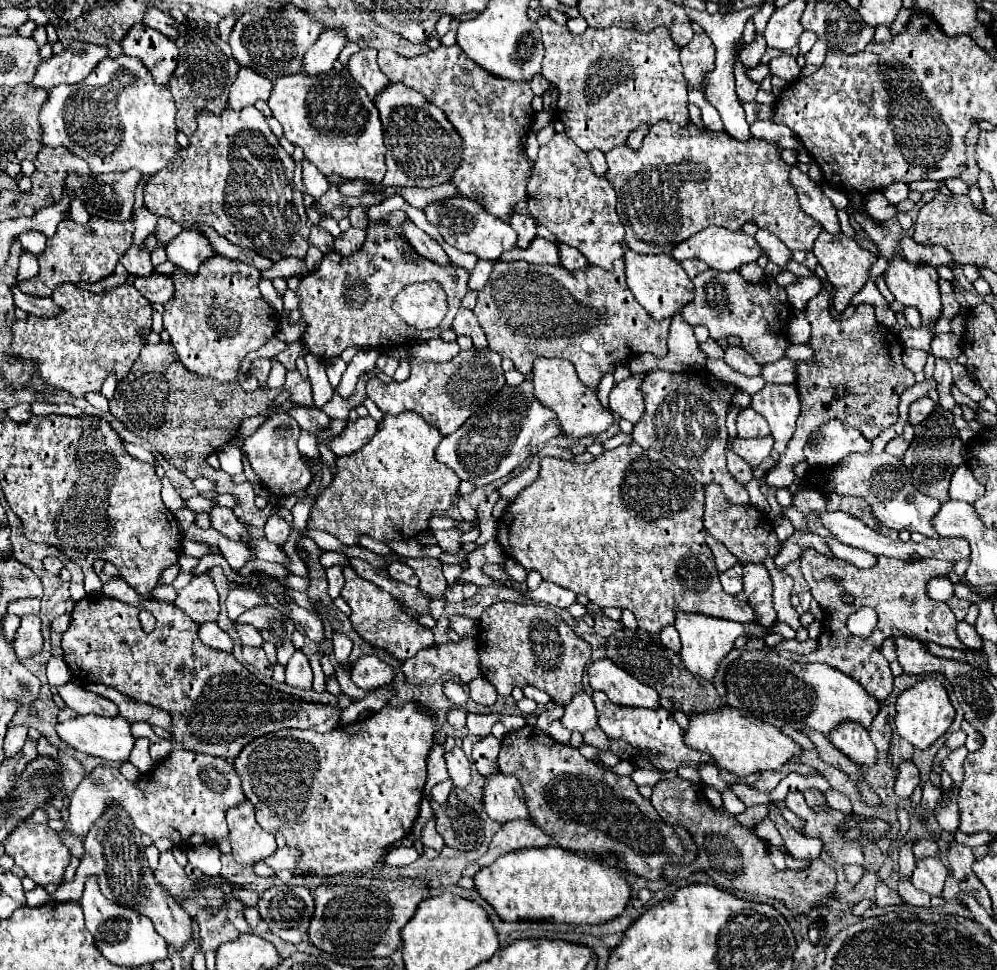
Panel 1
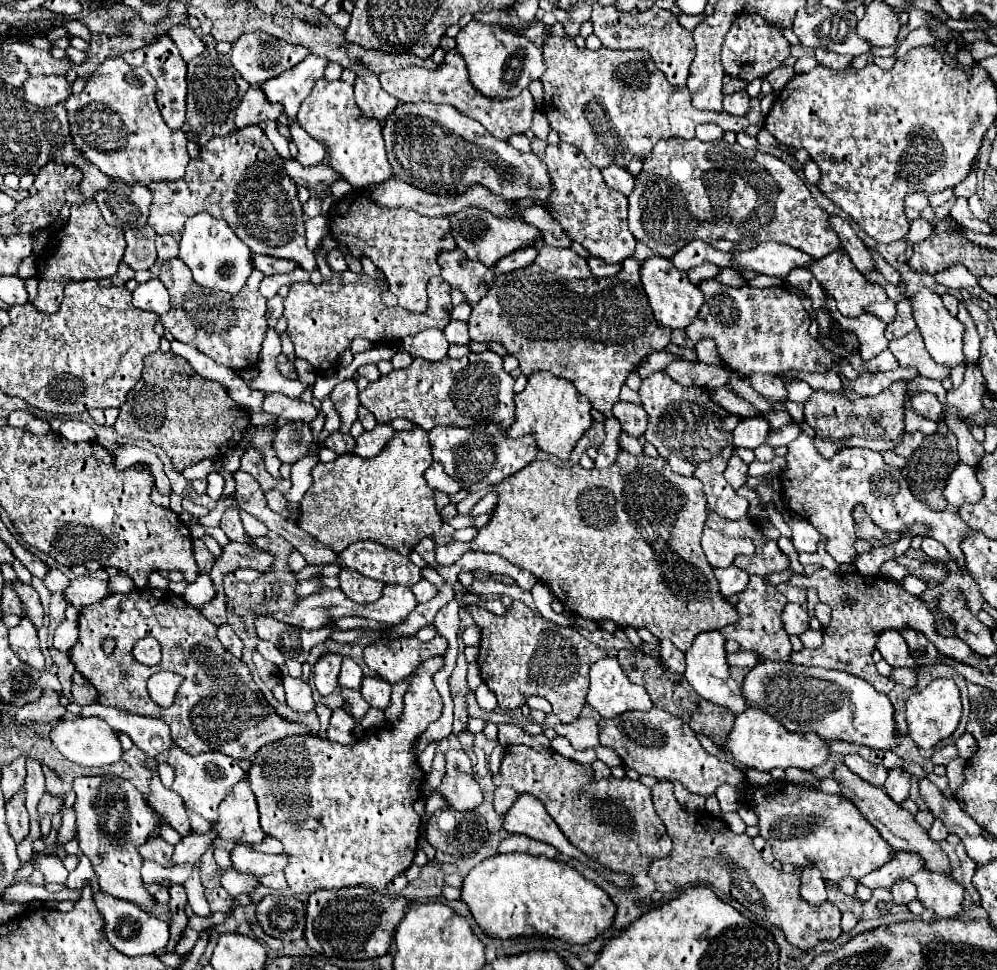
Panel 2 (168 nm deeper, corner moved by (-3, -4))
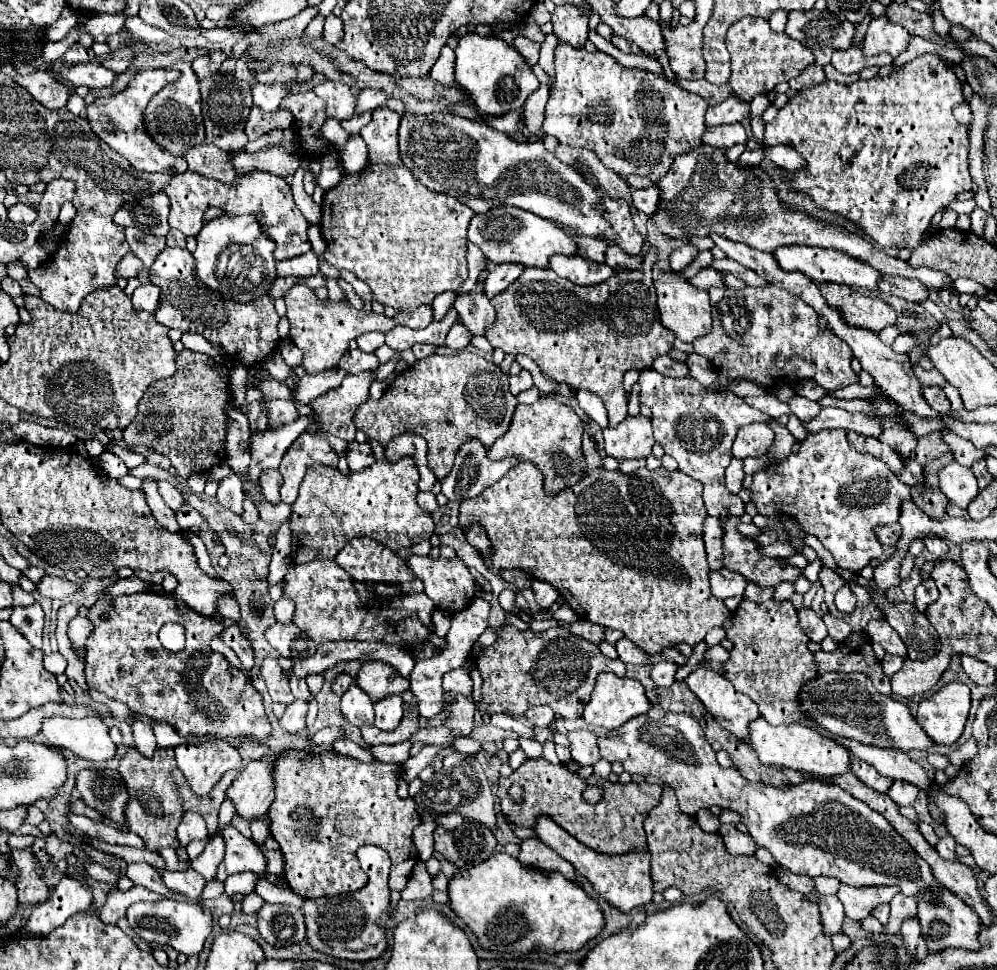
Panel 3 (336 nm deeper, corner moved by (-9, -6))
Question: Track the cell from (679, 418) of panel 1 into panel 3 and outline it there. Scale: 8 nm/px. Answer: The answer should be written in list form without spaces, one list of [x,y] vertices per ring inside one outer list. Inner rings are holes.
[[[647,367],[639,373],[639,401],[651,409],[651,423],[655,431],[655,441],[659,441],[667,455],[679,463],[679,471],[703,483],[703,499],[707,513],[717,519],[745,513],[745,505],[737,495],[731,495],[725,489],[725,467],[729,461],[719,461],[721,457],[731,457],[733,437],[737,429],[753,422],[769,422],[769,415],[759,409],[749,407],[741,398],[731,391],[709,393],[693,377],[671,379],[655,369]]]

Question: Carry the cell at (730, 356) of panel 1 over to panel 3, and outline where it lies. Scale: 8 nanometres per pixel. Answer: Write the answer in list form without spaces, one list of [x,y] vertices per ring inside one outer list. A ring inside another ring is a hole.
[[[793,397],[793,399],[789,401],[789,409],[791,409],[791,413],[795,413],[795,415],[799,417],[801,423],[809,423],[809,421],[811,421],[813,417],[817,417],[819,411],[821,411],[819,403],[809,401],[809,399],[805,399],[805,397]]]

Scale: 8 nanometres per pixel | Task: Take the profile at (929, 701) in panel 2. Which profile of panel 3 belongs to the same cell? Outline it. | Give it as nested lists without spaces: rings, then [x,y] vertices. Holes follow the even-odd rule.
[[[953,681],[923,699],[917,707],[915,719],[935,743],[953,745],[963,733],[969,707],[969,687],[961,681]]]

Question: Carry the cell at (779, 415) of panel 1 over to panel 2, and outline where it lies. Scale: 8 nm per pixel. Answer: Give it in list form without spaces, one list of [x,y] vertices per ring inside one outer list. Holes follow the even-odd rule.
[[[801,433],[793,443],[787,445],[787,469],[783,471],[783,496],[788,510],[805,517],[819,533],[827,537],[827,551],[837,563],[853,563],[855,561],[854,521],[852,515],[848,519],[853,505],[863,503],[867,515],[871,515],[873,523],[886,532],[903,533],[909,531],[911,525],[925,525],[925,535],[937,539],[947,547],[947,551],[955,557],[959,567],[963,563],[963,551],[959,543],[963,535],[967,535],[969,527],[959,519],[957,513],[951,511],[933,511],[927,503],[921,503],[911,489],[907,487],[905,477],[899,469],[885,465],[881,455],[863,447],[849,447],[837,453],[833,459],[823,459],[813,443],[813,439]]]

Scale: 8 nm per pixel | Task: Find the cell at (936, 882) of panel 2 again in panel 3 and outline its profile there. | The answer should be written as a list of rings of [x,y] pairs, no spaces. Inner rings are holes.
[[[941,889],[941,907],[939,905],[919,905],[917,909],[917,919],[921,923],[921,933],[925,937],[929,953],[945,951],[951,947],[959,949],[979,949],[979,931],[981,931],[981,921],[977,913],[967,907],[959,897],[949,893],[947,889]]]

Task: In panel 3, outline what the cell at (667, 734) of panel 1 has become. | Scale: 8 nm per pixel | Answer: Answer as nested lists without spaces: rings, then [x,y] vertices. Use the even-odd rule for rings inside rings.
[[[653,705],[649,713],[627,721],[619,729],[611,731],[607,737],[601,737],[597,745],[599,745],[599,755],[605,761],[609,763],[619,761],[627,773],[643,775],[643,777],[653,775],[661,783],[669,783],[669,787],[677,795],[679,809],[687,815],[695,815],[699,809],[707,809],[713,805],[735,811],[737,815],[741,815],[741,821],[747,827],[747,833],[751,835],[755,845],[771,851],[771,855],[781,867],[787,867],[797,875],[807,875],[811,879],[819,875],[827,875],[853,887],[897,885],[903,895],[919,895],[923,891],[935,895],[941,889],[939,881],[931,873],[931,867],[915,853],[915,849],[891,827],[891,823],[881,813],[869,809],[863,801],[855,799],[851,793],[843,791],[837,785],[805,781],[785,791],[785,789],[745,781],[745,777],[739,771],[719,767],[715,759],[715,751],[705,741],[703,729],[693,717],[687,717],[681,713],[669,713]]]

